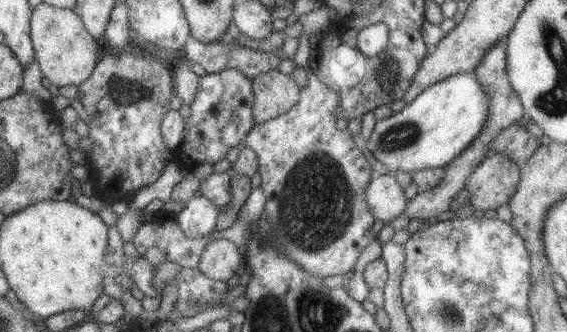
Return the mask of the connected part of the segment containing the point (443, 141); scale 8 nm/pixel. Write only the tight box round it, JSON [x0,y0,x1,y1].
[365,72,487,174]

